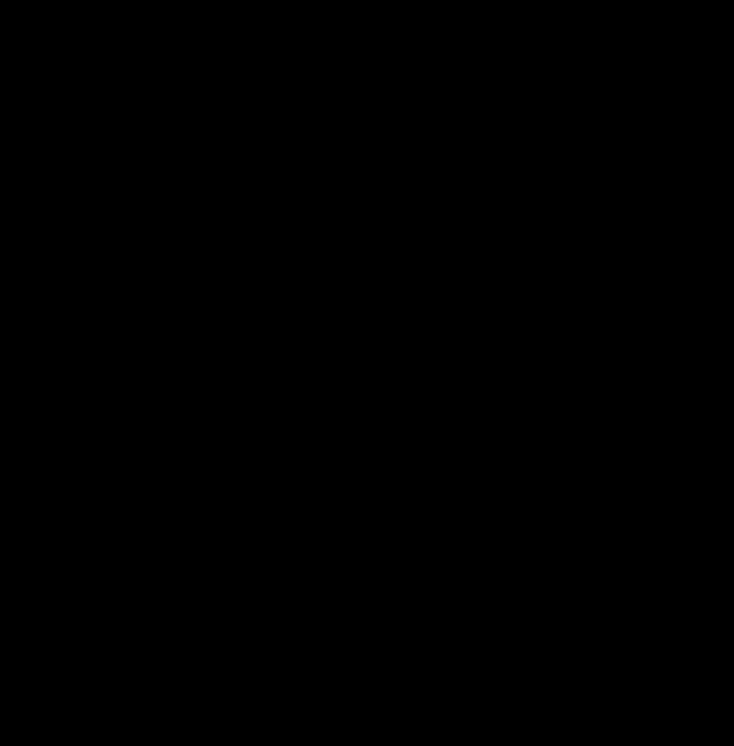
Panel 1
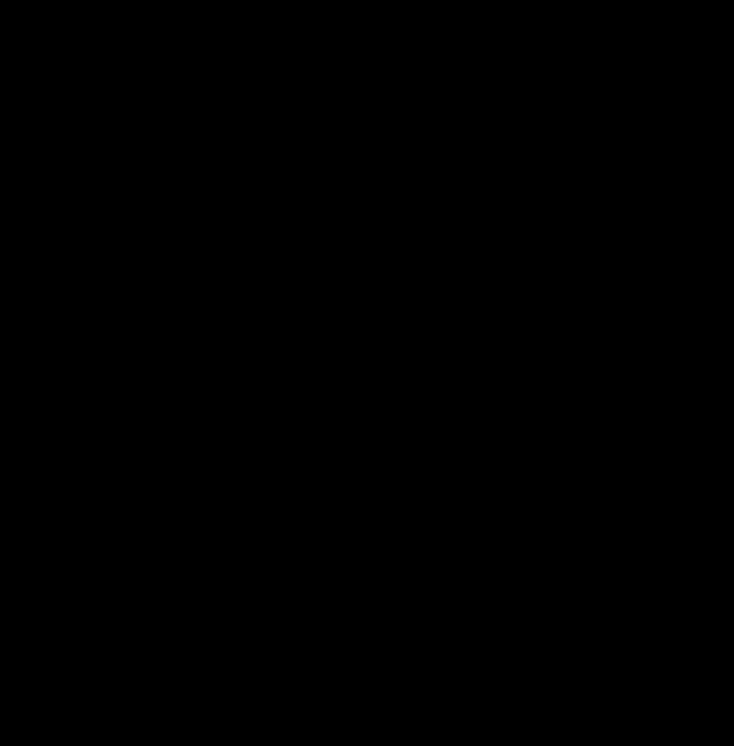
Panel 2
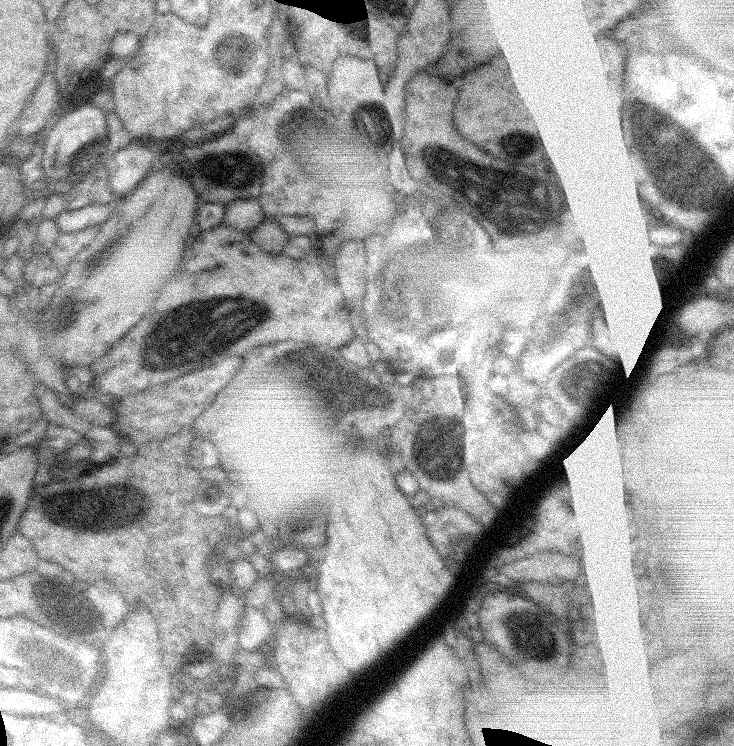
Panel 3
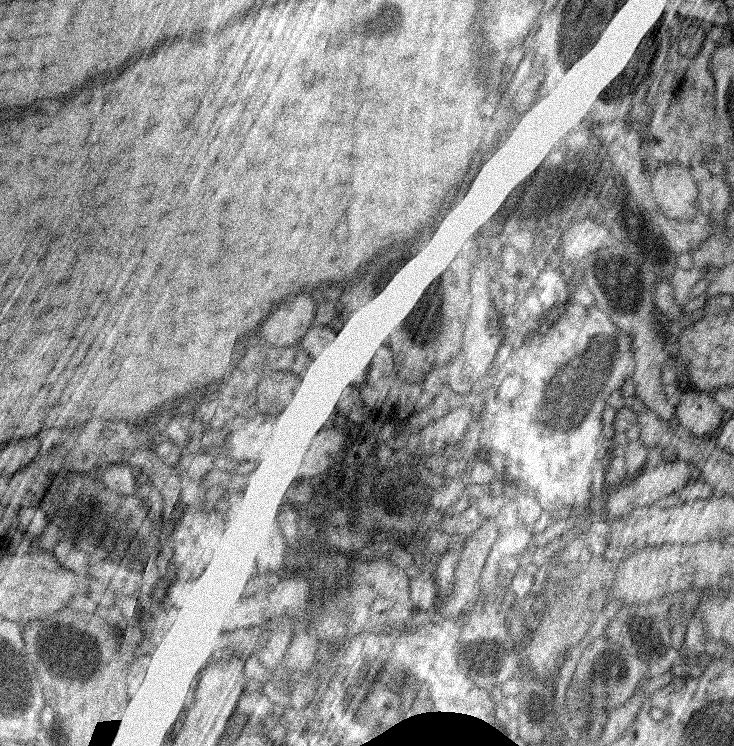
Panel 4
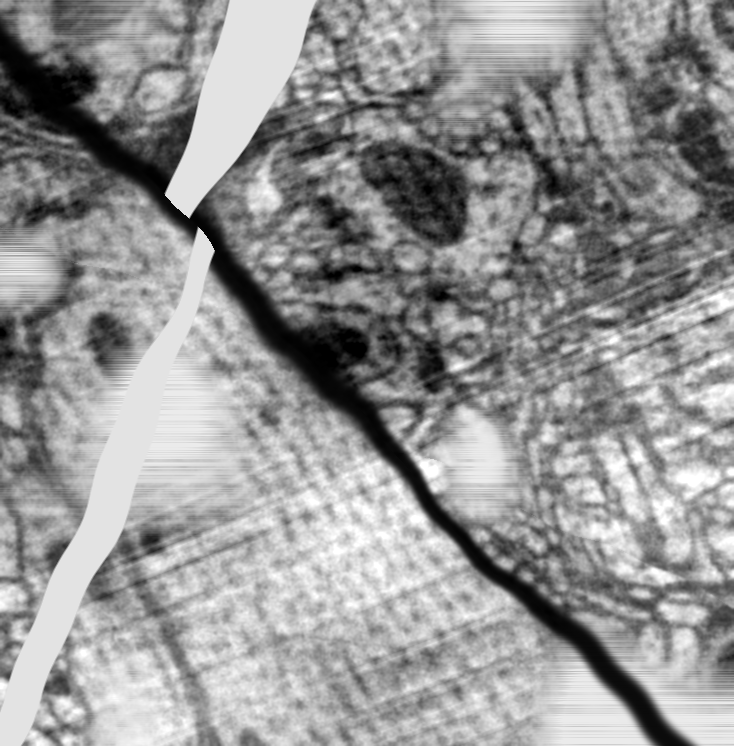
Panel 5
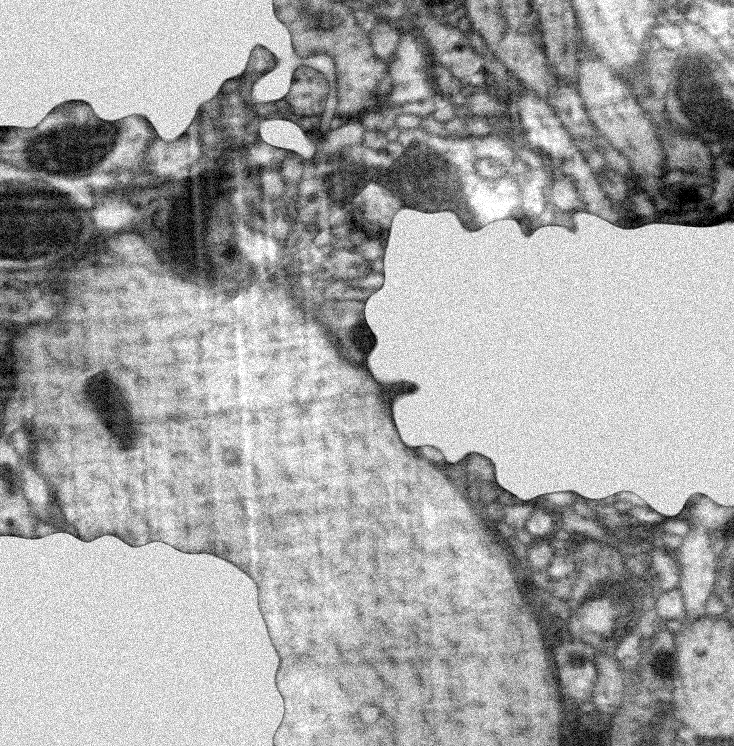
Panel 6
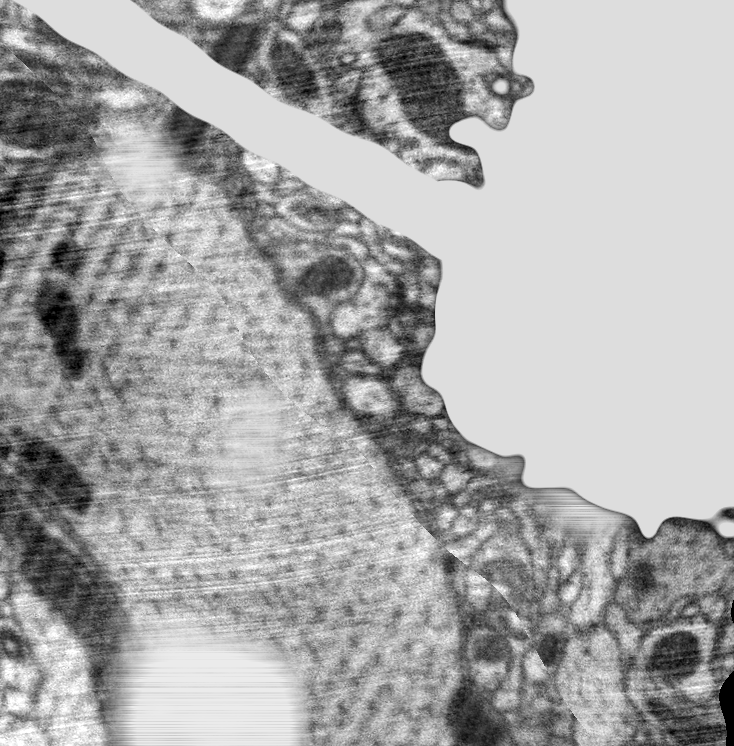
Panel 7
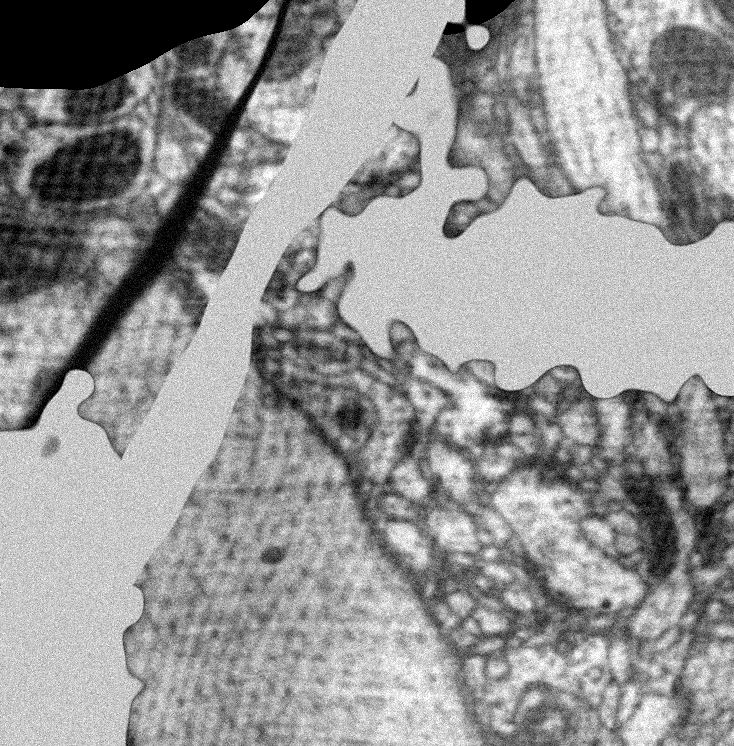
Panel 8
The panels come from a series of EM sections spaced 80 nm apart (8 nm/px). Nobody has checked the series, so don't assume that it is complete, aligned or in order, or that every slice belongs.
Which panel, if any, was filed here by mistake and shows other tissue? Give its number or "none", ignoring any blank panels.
3

